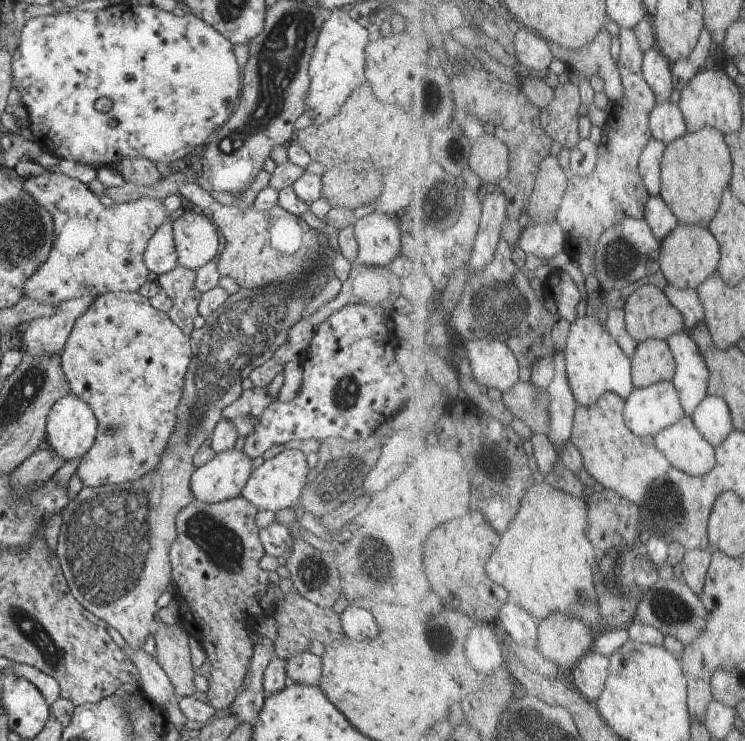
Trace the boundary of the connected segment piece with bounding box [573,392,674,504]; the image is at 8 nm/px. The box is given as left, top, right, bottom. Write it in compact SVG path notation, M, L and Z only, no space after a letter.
M606 393L600 402L592 408L580 406L578 409L576 428L573 440L585 456L585 468L593 477L603 484L605 488L611 488L624 497L637 504L640 500L646 500L651 495L651 487L658 478L663 478L672 470L673 462L666 456L664 450L660 450L656 437L642 437L630 428L626 416L627 400L618 393Z

